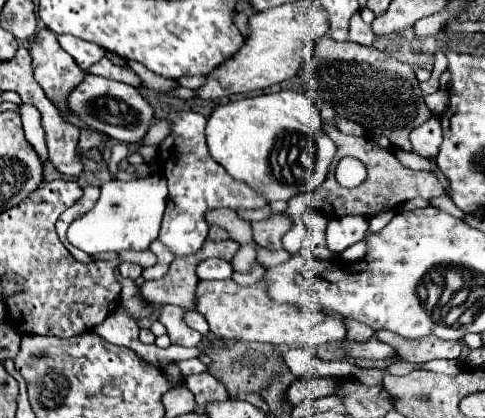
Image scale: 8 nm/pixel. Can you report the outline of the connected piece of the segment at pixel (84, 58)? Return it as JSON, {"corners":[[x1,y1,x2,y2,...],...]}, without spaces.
{"corners":[[58,35,58,43,60,47,74,57,74,61,80,65,80,69,88,71,90,65,98,63,102,57,104,57,104,49,102,47,96,47,94,43,88,43,88,41,82,41,82,39,76,39,76,37,70,37,70,35]]}

